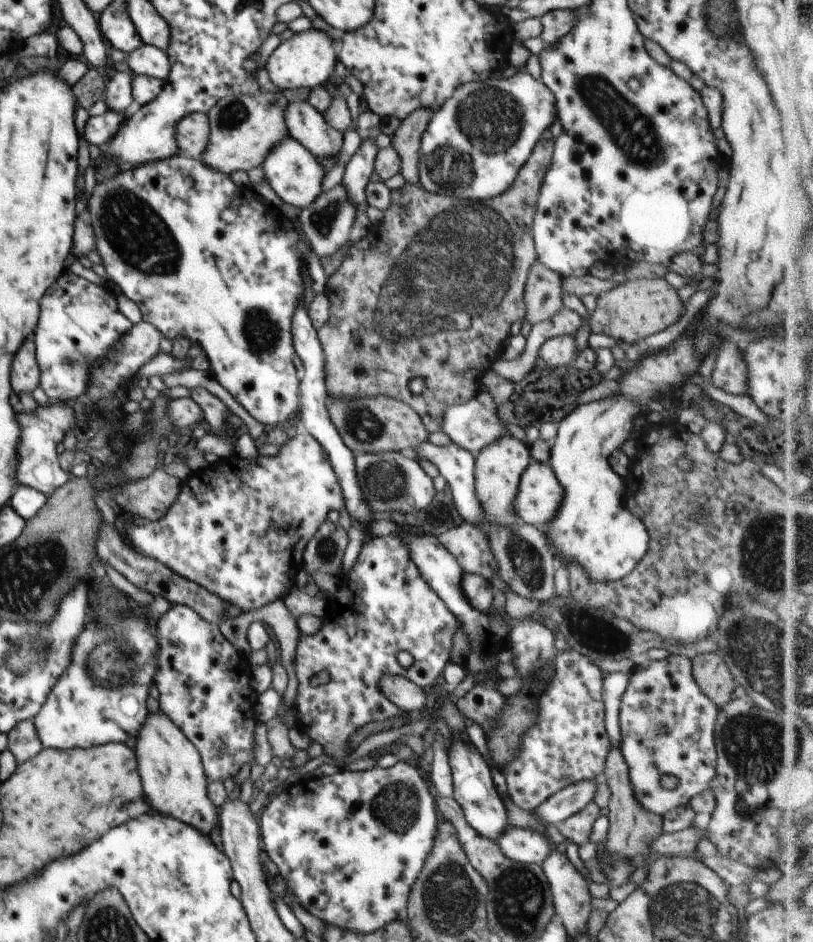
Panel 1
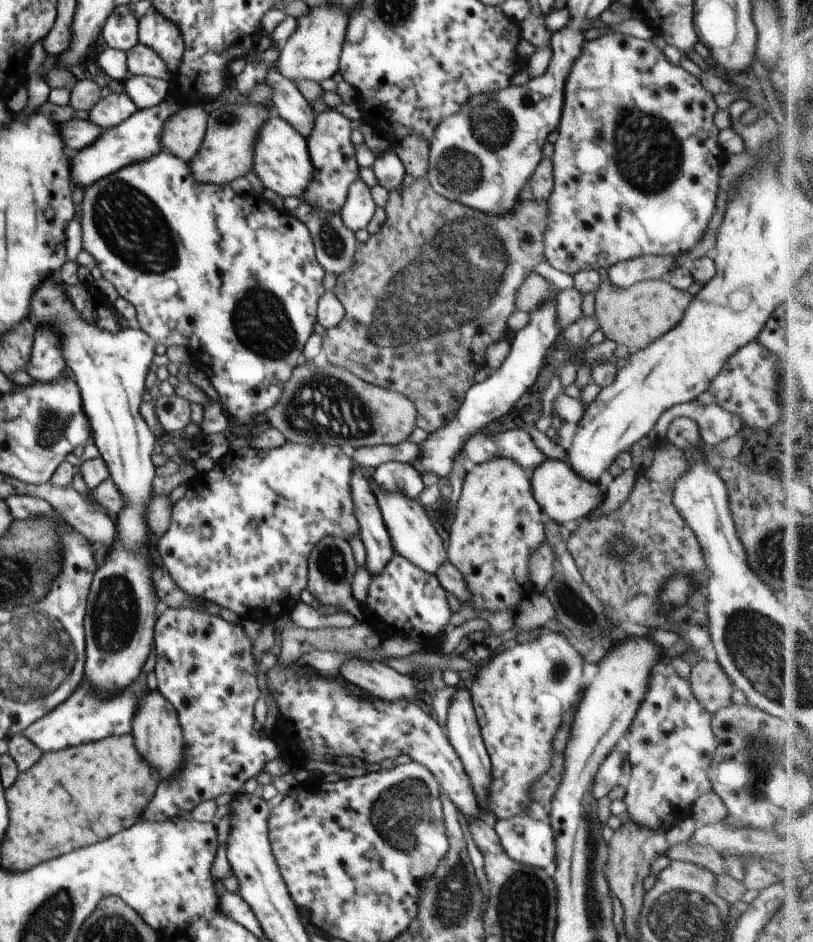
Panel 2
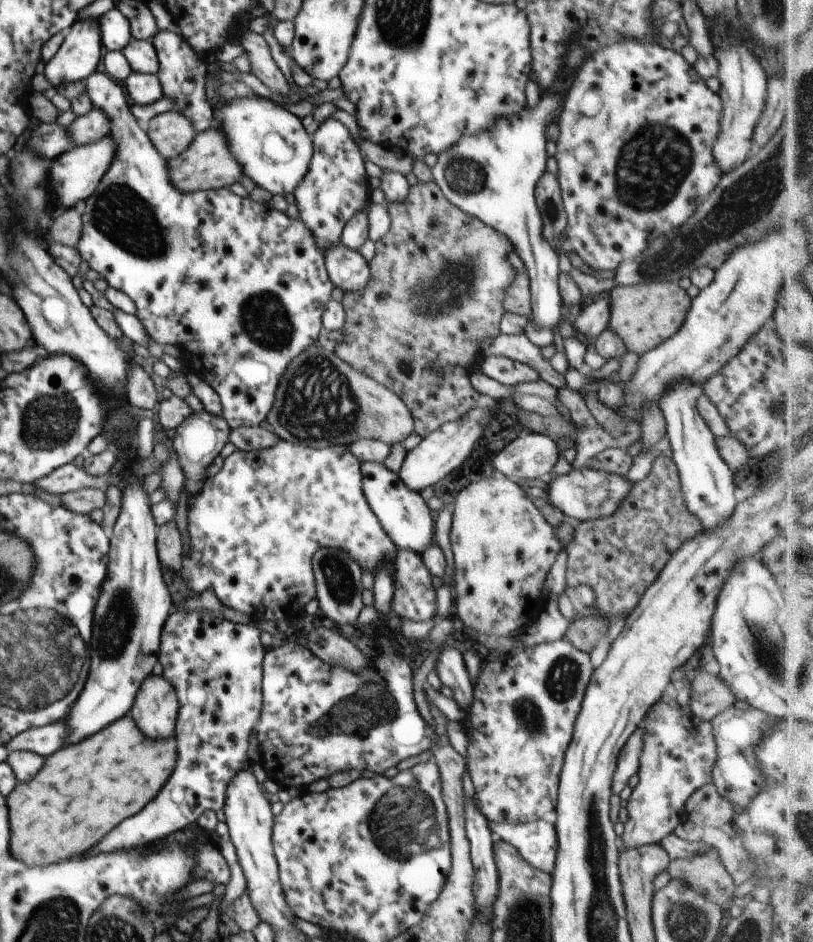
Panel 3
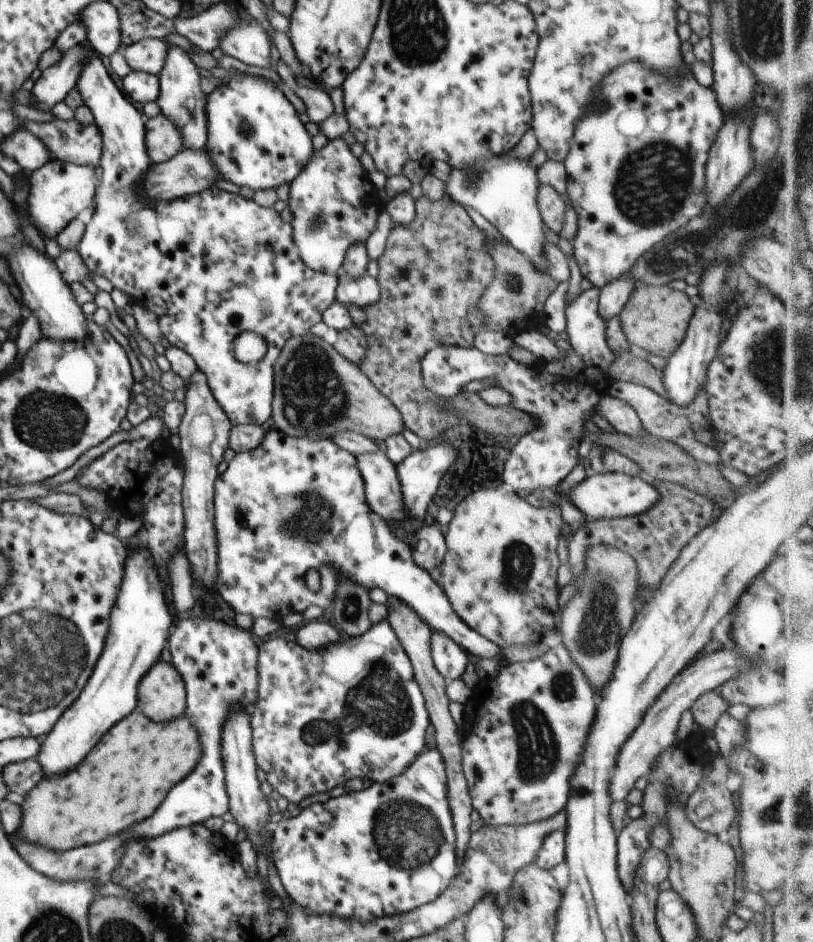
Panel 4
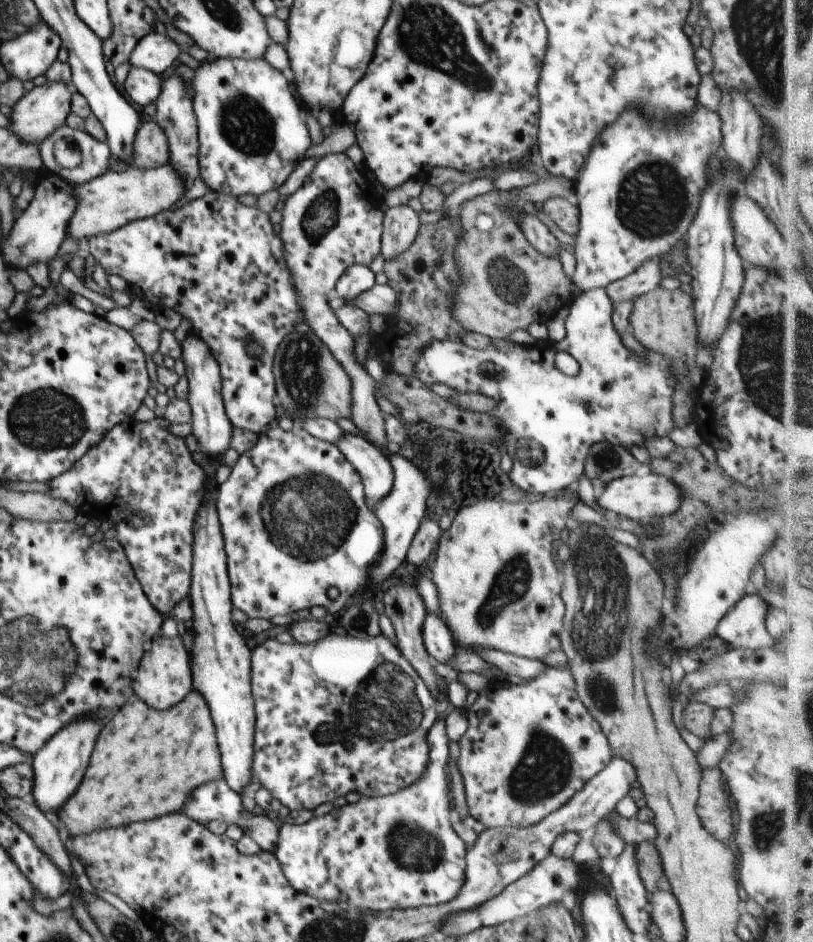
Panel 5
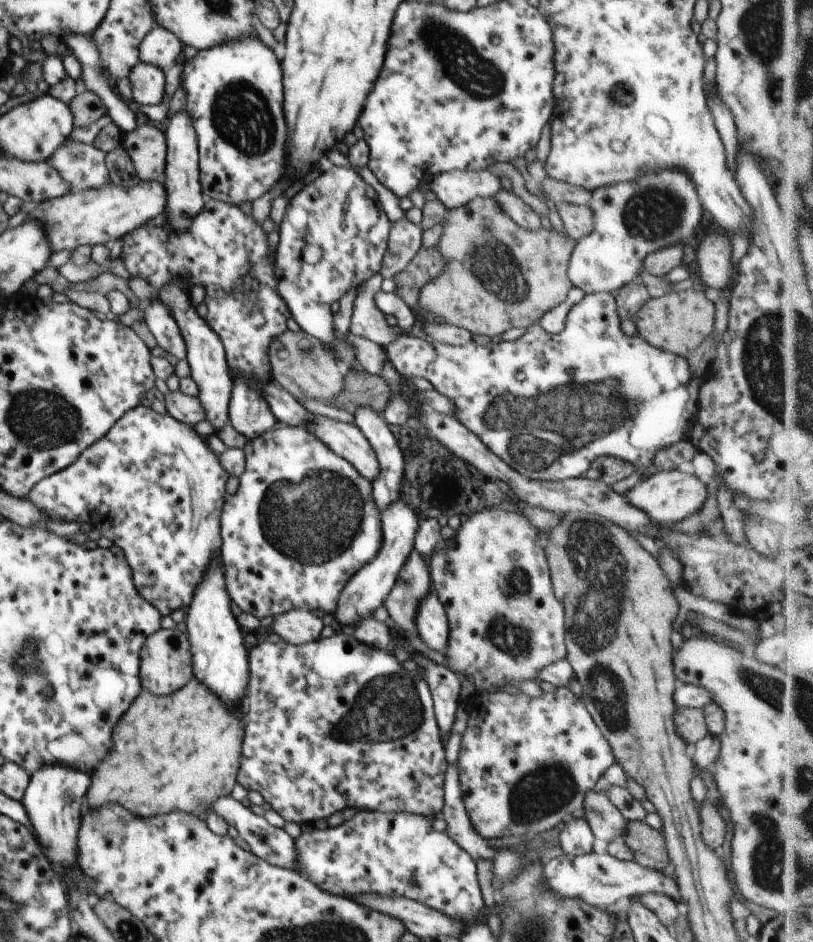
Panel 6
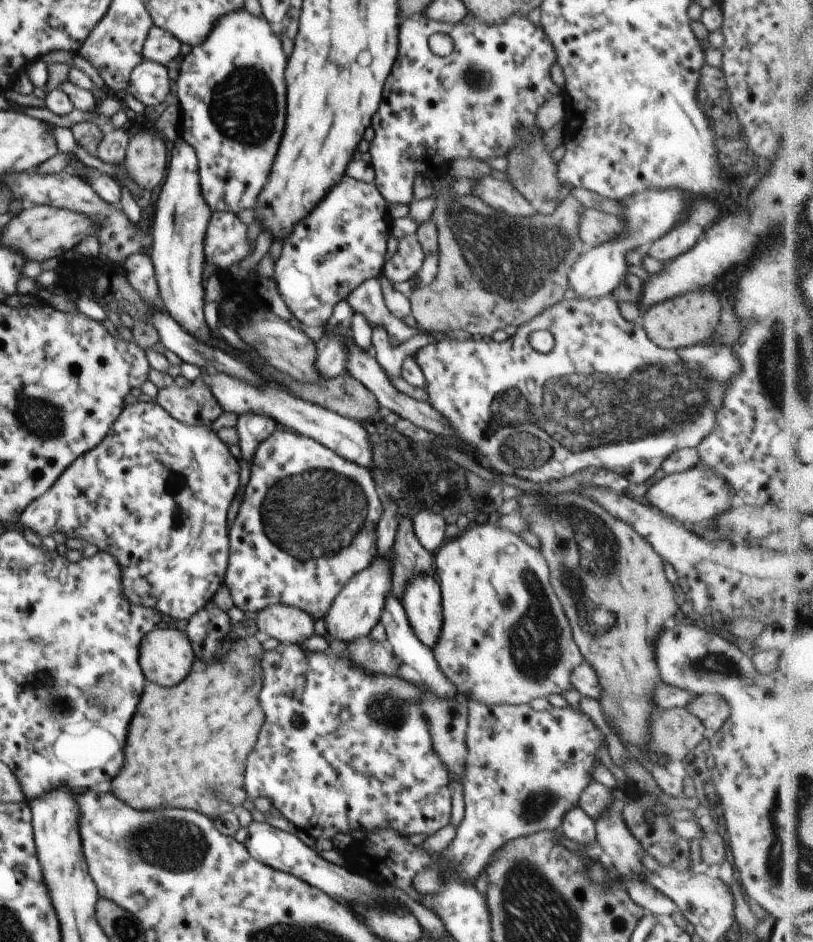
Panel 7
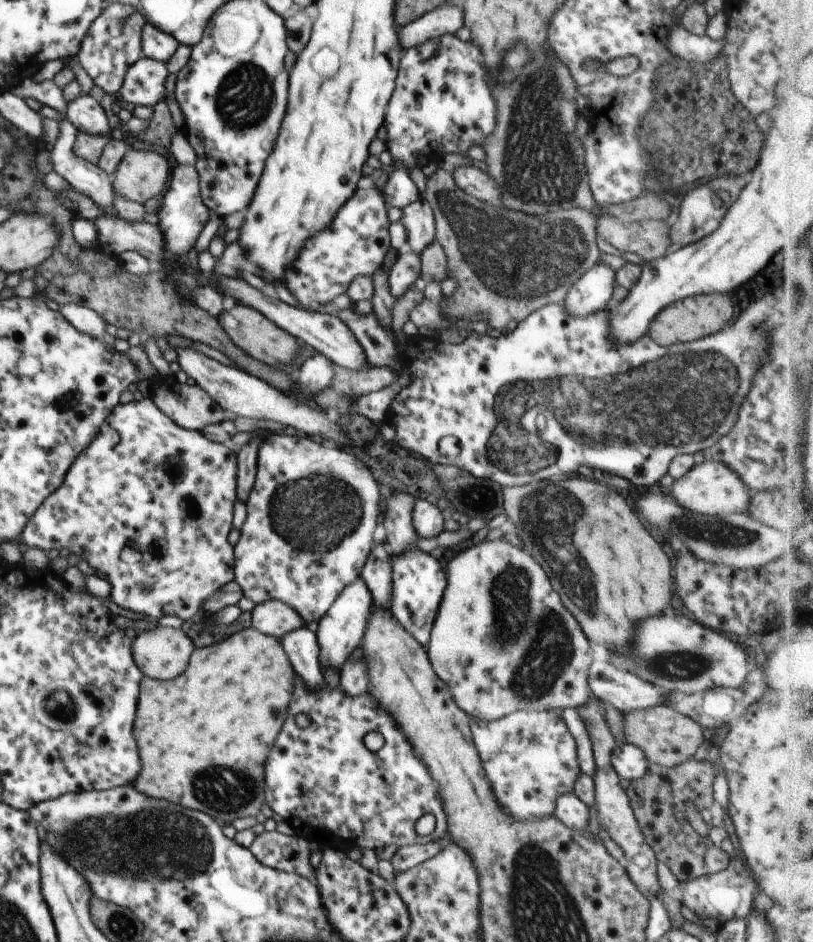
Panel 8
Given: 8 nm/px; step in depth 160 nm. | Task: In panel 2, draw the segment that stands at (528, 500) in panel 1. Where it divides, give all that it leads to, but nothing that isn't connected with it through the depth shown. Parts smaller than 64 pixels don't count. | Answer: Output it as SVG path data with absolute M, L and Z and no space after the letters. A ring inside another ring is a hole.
M546 459L534 469L532 480L533 495L541 512L546 513L553 521L567 525L574 525L592 515L602 504L606 494L605 487L599 482L593 483L581 478L568 461L559 459Z

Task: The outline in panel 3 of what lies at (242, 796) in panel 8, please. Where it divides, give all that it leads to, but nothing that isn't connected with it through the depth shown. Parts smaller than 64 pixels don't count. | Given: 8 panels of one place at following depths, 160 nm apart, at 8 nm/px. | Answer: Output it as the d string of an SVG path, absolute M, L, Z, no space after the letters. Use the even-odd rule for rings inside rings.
M130 716L76 746L63 746L45 760L36 774L40 780L18 784L8 796L14 858L26 866L48 866L58 860L86 856L104 834L140 812L160 792L176 761L175 736L160 742L144 738Z

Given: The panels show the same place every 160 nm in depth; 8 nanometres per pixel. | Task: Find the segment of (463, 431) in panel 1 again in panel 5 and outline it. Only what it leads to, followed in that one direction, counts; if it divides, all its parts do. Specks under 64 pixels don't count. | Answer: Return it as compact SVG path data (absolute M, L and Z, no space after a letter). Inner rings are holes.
M597 288L581 292L580 296L574 298L570 304L569 315L565 322L565 337L555 343L552 340L540 340L533 345L518 345L514 350L502 351L492 345L486 347L484 350L478 350L470 348L458 341L449 341L448 339L434 341L421 350L415 364L414 376L418 377L428 388L432 384L446 384L446 386L458 390L458 393L478 393L493 398L496 401L496 408L493 408L490 414L493 414L503 427L502 440L498 440L498 442L494 443L498 447L503 443L504 450L507 450L507 453L512 459L513 468L509 473L509 478L515 487L515 492L520 494L532 492L532 494L544 494L545 496L556 494L564 489L575 487L578 480L585 474L584 462L586 462L586 456L592 444L596 444L596 442L610 442L610 444L614 444L614 446L623 446L628 450L632 446L644 446L645 439L668 437L675 428L672 395L678 385L677 378L672 371L672 359L666 355L658 354L656 351L648 350L647 348L643 356L633 353L622 342L621 335L614 328L612 320L613 308L614 304L610 300L606 289ZM558 351L567 352L570 356L577 359L580 365L580 371L576 376L569 377L564 375L556 365L554 365L554 356L556 356L556 352Z

